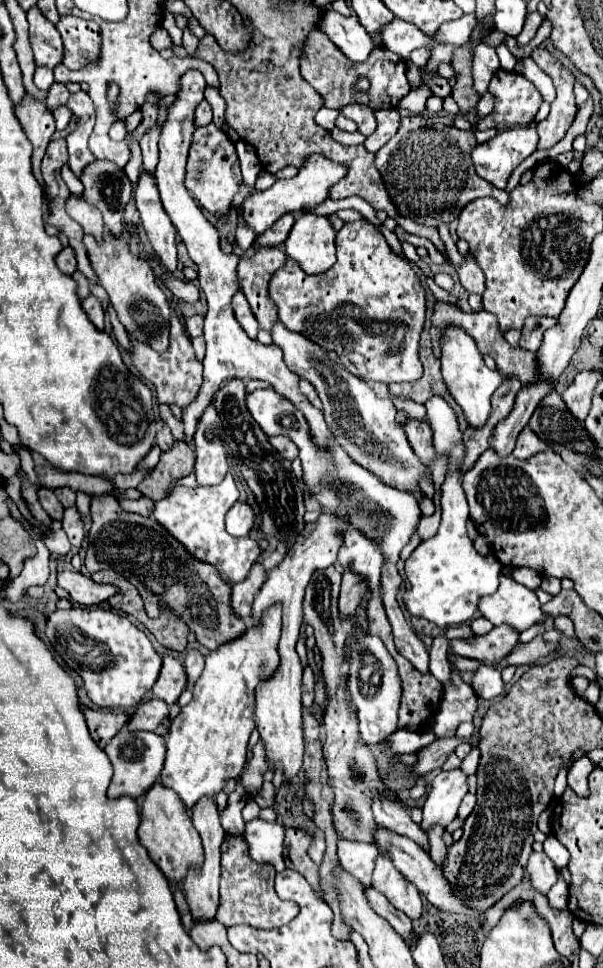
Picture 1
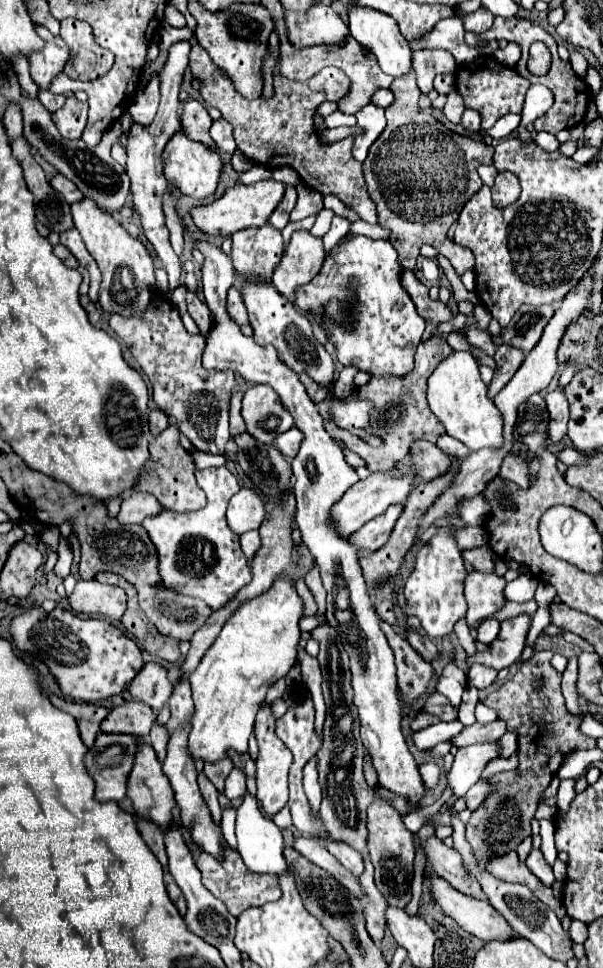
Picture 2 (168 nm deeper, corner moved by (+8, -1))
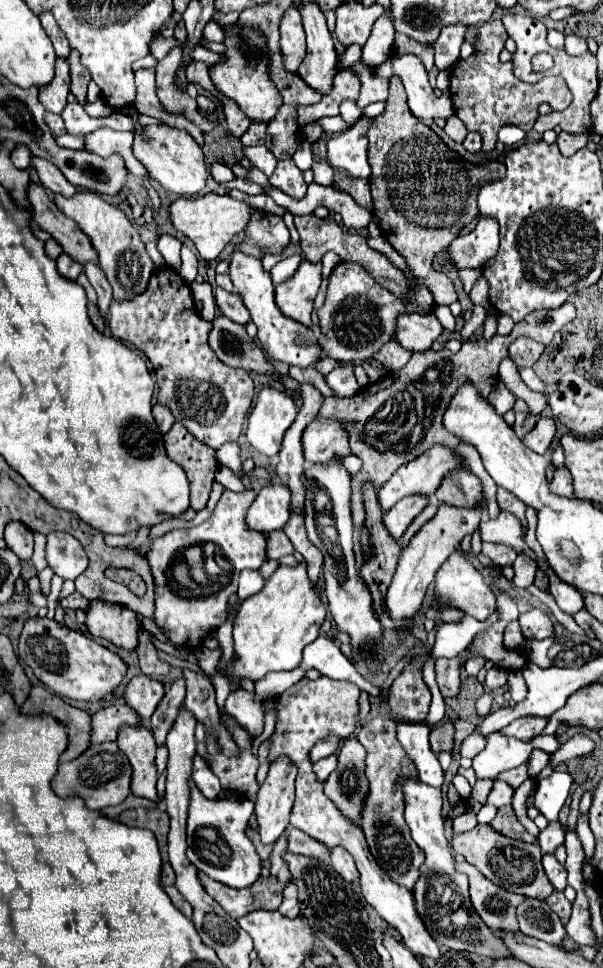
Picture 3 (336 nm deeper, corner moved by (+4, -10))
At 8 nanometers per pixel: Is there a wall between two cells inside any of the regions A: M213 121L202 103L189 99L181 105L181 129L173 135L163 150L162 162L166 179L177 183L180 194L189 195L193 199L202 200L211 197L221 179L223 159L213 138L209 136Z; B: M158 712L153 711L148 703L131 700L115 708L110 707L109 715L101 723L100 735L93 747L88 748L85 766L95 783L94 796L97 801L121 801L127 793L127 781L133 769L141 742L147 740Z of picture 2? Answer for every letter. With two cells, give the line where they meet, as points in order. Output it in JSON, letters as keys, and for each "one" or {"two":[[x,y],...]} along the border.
{"A":{"two":[[180,129],[189,138],[215,148]]},"B":{"two":[[100,732],[130,733],[140,736],[145,740]]}}

